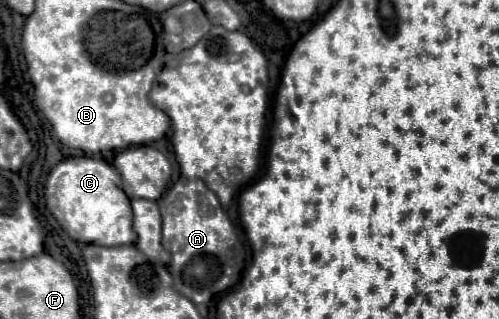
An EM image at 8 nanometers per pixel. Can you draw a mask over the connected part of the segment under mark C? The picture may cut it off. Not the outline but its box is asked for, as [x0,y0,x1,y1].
[45,157,137,247]

